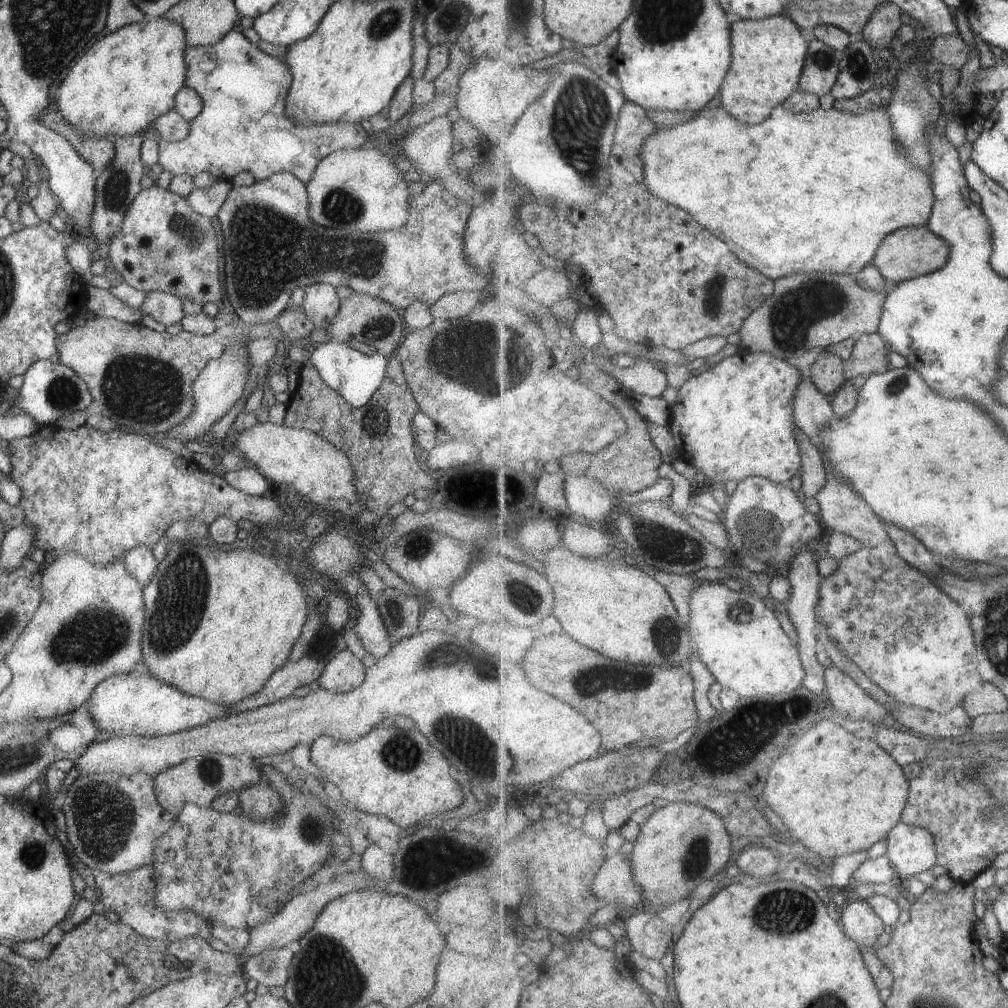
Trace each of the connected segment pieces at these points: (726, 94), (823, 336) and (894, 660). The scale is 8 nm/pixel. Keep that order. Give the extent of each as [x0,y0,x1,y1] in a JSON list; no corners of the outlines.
[[721,16,809,124],[739,272,889,359],[817,546,985,715]]

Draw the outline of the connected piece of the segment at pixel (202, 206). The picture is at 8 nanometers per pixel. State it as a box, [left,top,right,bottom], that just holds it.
[186,179,231,219]

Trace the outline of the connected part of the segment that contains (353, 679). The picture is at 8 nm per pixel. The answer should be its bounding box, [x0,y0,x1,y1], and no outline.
[318,648,365,693]

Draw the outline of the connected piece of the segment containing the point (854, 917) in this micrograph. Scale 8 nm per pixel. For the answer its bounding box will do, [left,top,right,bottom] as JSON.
[841,900,888,948]

